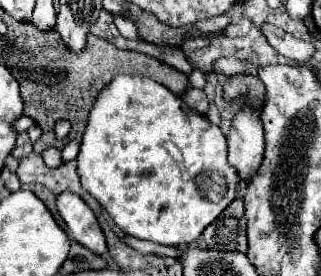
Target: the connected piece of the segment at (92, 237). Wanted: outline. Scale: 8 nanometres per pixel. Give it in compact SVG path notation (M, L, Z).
M61 193L57 197L57 211L69 227L69 233L77 243L97 255L107 255L107 245L97 217L91 213L87 203L73 193Z

